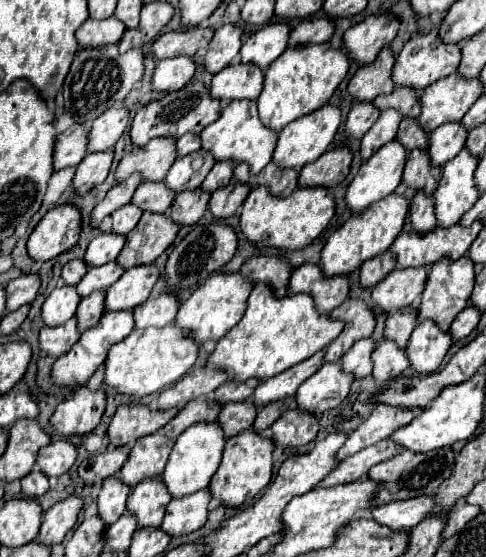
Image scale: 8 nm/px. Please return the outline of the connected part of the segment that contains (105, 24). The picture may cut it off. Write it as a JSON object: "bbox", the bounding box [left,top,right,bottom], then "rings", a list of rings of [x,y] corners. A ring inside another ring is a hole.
{"bbox":[76,18,126,48],"rings":[[[116,18],[86,20],[76,30],[76,40],[78,40],[80,48],[96,48],[96,46],[118,44],[118,40],[122,38],[124,30],[126,30],[126,26]]]}

